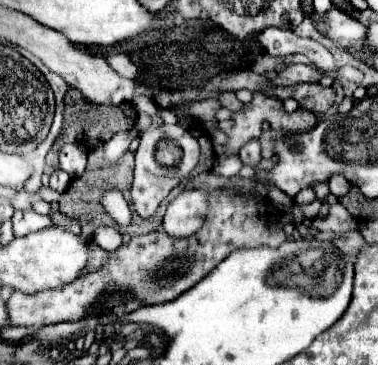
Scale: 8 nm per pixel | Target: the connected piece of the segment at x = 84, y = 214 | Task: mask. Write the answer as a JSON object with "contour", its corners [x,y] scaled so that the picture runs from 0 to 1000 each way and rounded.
{"contour":[[[243,411],[243,416],[238,416],[238,427],[233,427],[233,455],[228,455],[222,477],[206,482],[206,488],[196,488],[196,493],[185,499],[185,510],[180,510],[180,521],[175,521],[175,526],[164,532],[164,542],[159,542],[159,581],[164,581],[164,586],[180,586],[180,592],[190,592],[190,597],[201,597],[201,603],[212,608],[212,619],[217,619],[217,647],[222,647],[222,652],[243,641],[243,625],[249,625],[249,619],[291,614],[291,608],[280,608],[280,603],[286,603],[286,586],[275,581],[275,570],[270,570],[270,559],[259,553],[259,542],[265,542],[280,521],[302,521],[302,515],[317,521],[317,526],[328,526],[328,532],[339,532],[344,515],[349,515],[349,482],[354,482],[354,422],[349,422],[349,416],[333,416],[312,449],[286,455],[286,460],[265,460],[265,455],[254,455],[254,449],[243,455],[243,444],[265,444],[265,411]]]}

